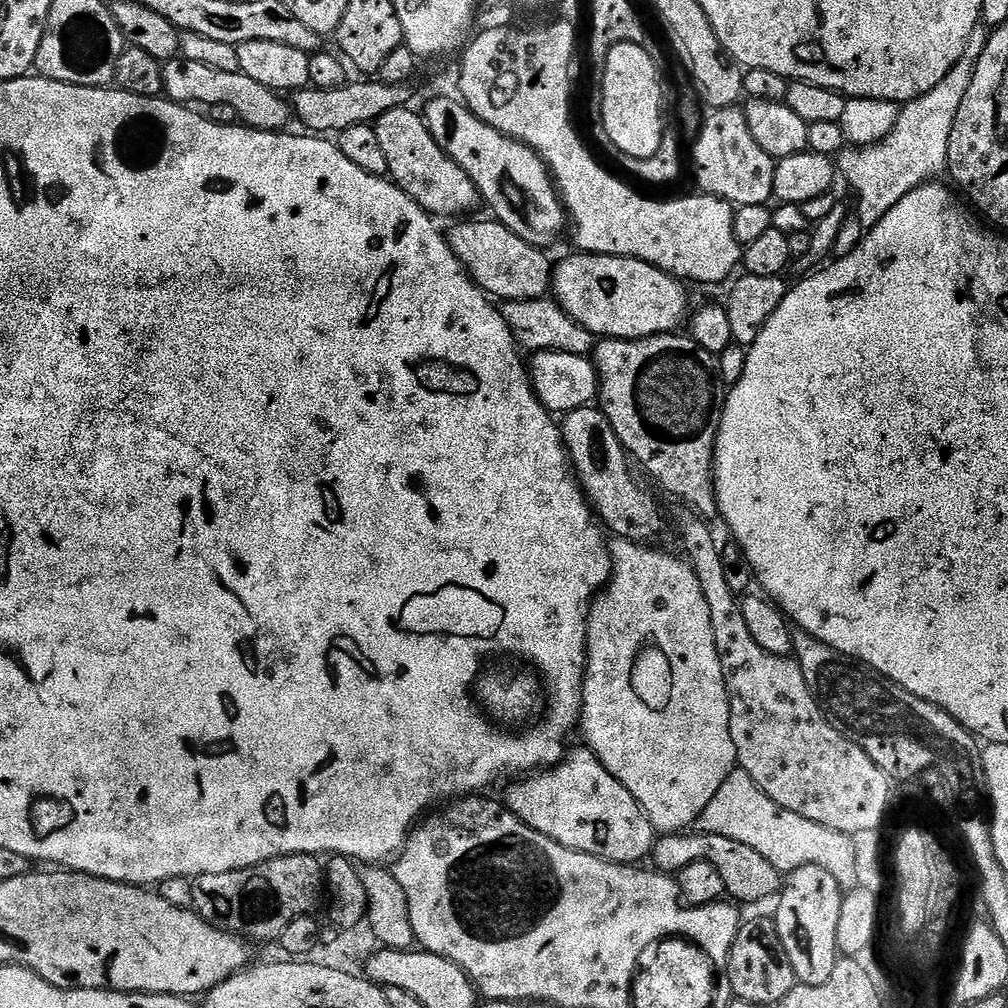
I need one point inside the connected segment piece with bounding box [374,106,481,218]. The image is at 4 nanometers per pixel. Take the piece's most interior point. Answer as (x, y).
(416, 163)

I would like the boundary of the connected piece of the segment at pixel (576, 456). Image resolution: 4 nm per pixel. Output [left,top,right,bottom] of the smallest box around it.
[562,406,664,541]

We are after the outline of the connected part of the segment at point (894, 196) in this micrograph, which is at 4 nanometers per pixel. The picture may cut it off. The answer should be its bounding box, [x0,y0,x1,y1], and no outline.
[835,27,989,231]

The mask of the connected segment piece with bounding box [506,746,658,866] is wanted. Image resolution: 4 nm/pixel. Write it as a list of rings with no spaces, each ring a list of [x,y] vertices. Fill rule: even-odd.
[[[579,747],[573,752],[571,749],[556,767],[537,771],[527,778],[509,783],[506,807],[523,824],[538,830],[538,834],[546,834],[562,846],[585,852],[588,856],[597,856],[599,860],[611,860],[614,864],[639,865],[643,856],[645,859],[652,855],[652,847],[658,839],[656,829],[646,818],[634,794],[630,794],[630,790],[626,790],[626,786],[622,786],[622,782],[618,782],[618,778],[614,778],[606,766],[602,766],[593,752],[588,751],[587,747]]]

